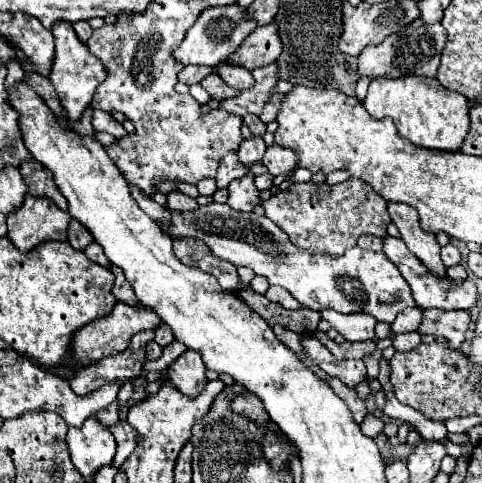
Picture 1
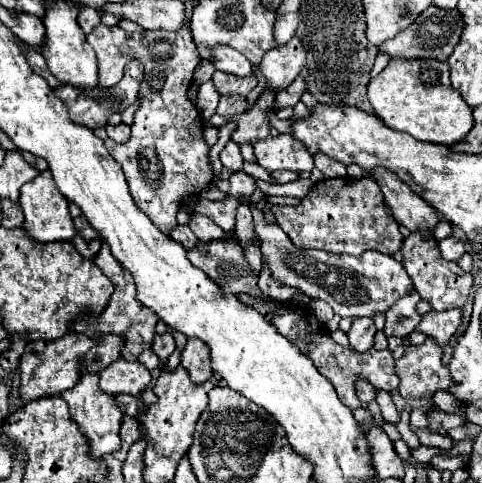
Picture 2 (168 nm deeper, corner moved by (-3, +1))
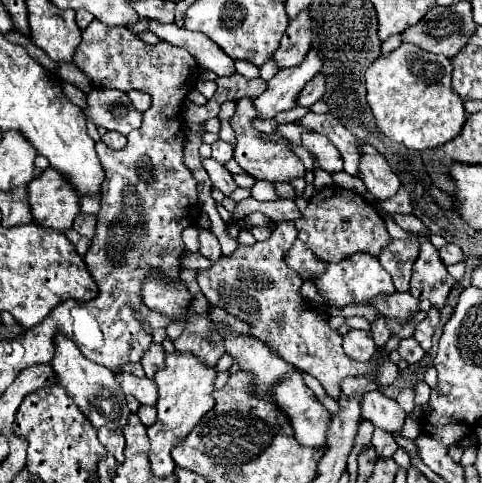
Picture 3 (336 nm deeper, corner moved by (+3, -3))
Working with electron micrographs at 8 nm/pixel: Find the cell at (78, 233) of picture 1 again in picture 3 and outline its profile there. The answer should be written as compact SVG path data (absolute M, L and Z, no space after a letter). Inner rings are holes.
M76 215L76 219L74 219L74 229L80 233L80 235L84 235L84 237L88 237L88 239L92 239L92 235L94 235L94 225L96 225L96 215Z

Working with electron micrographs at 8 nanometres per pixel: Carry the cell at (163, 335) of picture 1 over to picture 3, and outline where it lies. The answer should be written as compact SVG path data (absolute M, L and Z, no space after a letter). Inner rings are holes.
M152 343L150 349L144 353L144 357L142 357L140 363L142 363L148 379L154 379L156 371L164 367L164 355L166 355L166 351L164 351L162 343Z

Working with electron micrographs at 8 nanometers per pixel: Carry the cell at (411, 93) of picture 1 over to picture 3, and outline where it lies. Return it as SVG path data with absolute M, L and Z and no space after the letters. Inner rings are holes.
M402 43L388 57L378 57L366 71L366 101L374 113L378 129L408 149L434 149L454 139L466 121L462 99L450 87L452 63L442 55L434 55Z

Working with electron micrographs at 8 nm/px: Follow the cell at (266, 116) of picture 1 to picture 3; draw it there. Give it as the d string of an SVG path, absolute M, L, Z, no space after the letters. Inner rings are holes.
M316 75L316 77L310 79L310 81L304 85L304 89L298 93L296 103L298 103L300 107L310 107L310 105L316 103L322 95L324 95L324 79L322 79L322 75Z

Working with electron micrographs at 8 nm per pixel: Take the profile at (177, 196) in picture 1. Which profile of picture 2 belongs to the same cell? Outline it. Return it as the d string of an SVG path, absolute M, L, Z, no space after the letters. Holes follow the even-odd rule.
M192 215L188 227L204 243L210 243L210 241L216 241L216 239L226 239L228 237L220 227L216 227L216 223L212 223L212 219L208 219L204 215Z

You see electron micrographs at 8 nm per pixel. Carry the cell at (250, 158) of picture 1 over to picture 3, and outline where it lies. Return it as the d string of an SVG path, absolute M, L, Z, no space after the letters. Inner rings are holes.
M310 51L302 65L278 71L268 81L268 89L252 101L254 109L258 111L258 119L274 119L276 113L296 107L298 91L302 91L302 87L320 71L320 67L322 61L318 59L316 51Z

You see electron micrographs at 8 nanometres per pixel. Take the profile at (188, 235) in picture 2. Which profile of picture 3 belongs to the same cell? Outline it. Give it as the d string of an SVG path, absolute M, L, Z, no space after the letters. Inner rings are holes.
M184 251L180 255L180 267L182 269L206 269L210 265L210 259L206 259L200 253L192 253L192 251Z

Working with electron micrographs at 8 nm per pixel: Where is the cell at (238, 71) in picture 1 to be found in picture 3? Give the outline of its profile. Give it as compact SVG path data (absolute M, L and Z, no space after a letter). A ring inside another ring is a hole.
M142 19L148 23L148 31L152 31L160 41L168 41L176 47L184 47L202 69L214 71L218 77L234 75L234 59L230 59L218 45L214 45L206 35L188 31L186 27L178 27L176 23L162 23L158 19Z

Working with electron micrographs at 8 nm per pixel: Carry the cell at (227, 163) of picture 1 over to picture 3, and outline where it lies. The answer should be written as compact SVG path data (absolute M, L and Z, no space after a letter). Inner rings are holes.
M216 141L216 143L212 143L212 157L220 165L224 165L226 161L232 159L232 147L228 143L224 143L224 141Z

